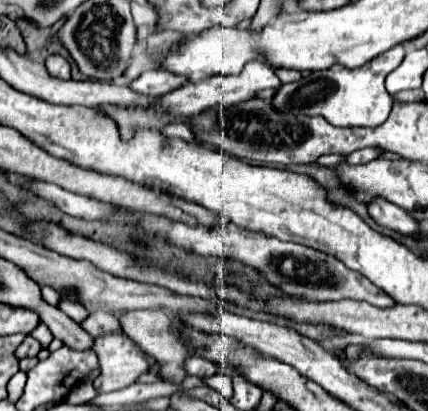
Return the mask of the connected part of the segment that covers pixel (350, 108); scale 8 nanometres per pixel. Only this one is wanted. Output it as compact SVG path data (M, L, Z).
M396 45L364 67L330 67L328 71L306 73L300 81L282 85L272 99L272 107L276 107L276 111L294 115L322 115L328 123L338 127L376 127L384 123L384 119L388 119L394 103L384 87L384 79L402 63L404 53L406 49L402 45Z

